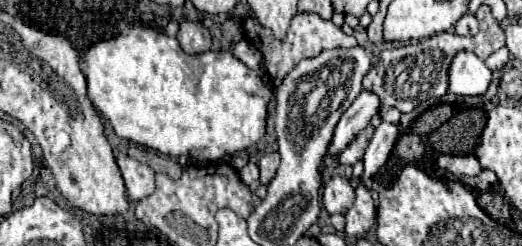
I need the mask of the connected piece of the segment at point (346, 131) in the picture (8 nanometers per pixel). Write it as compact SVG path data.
M364 90L360 92L360 98L356 98L356 102L352 102L352 106L342 114L340 122L336 124L332 142L328 144L328 154L326 156L334 156L340 154L354 138L360 130L364 130L370 124L370 118L378 112L378 96Z

